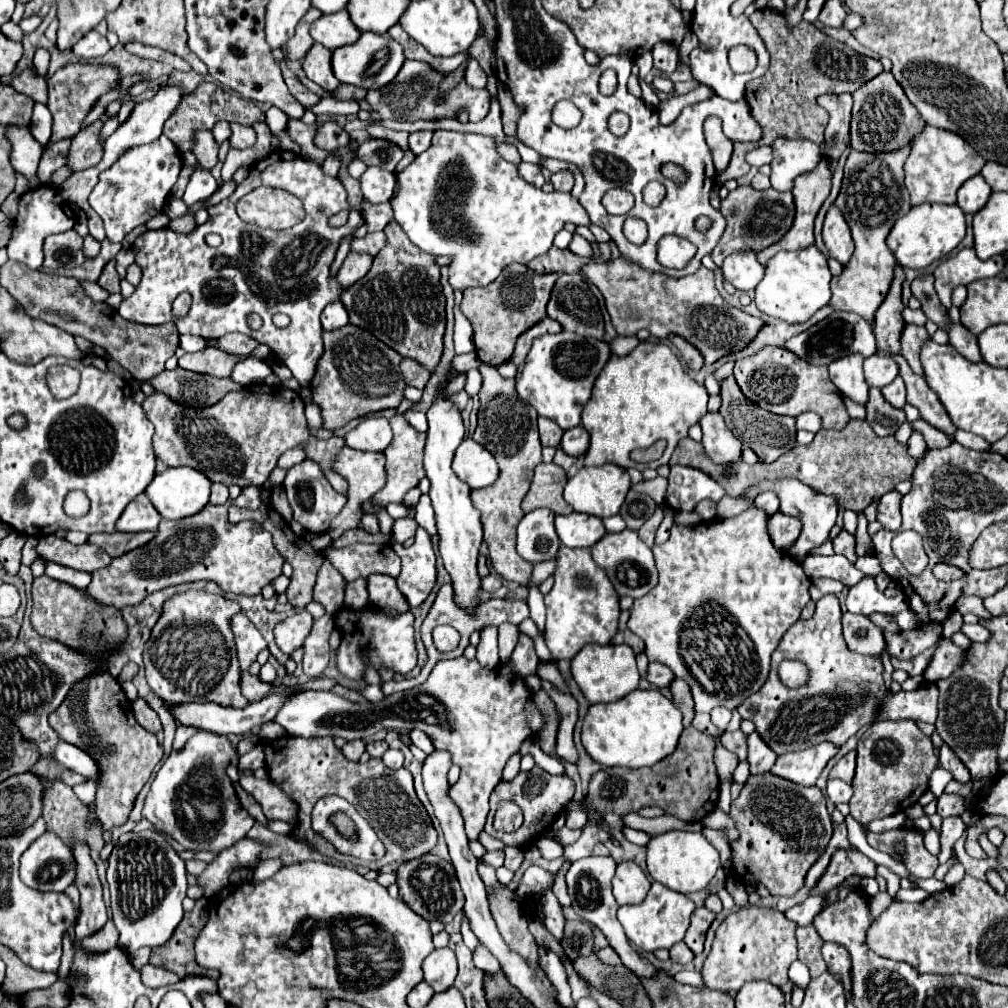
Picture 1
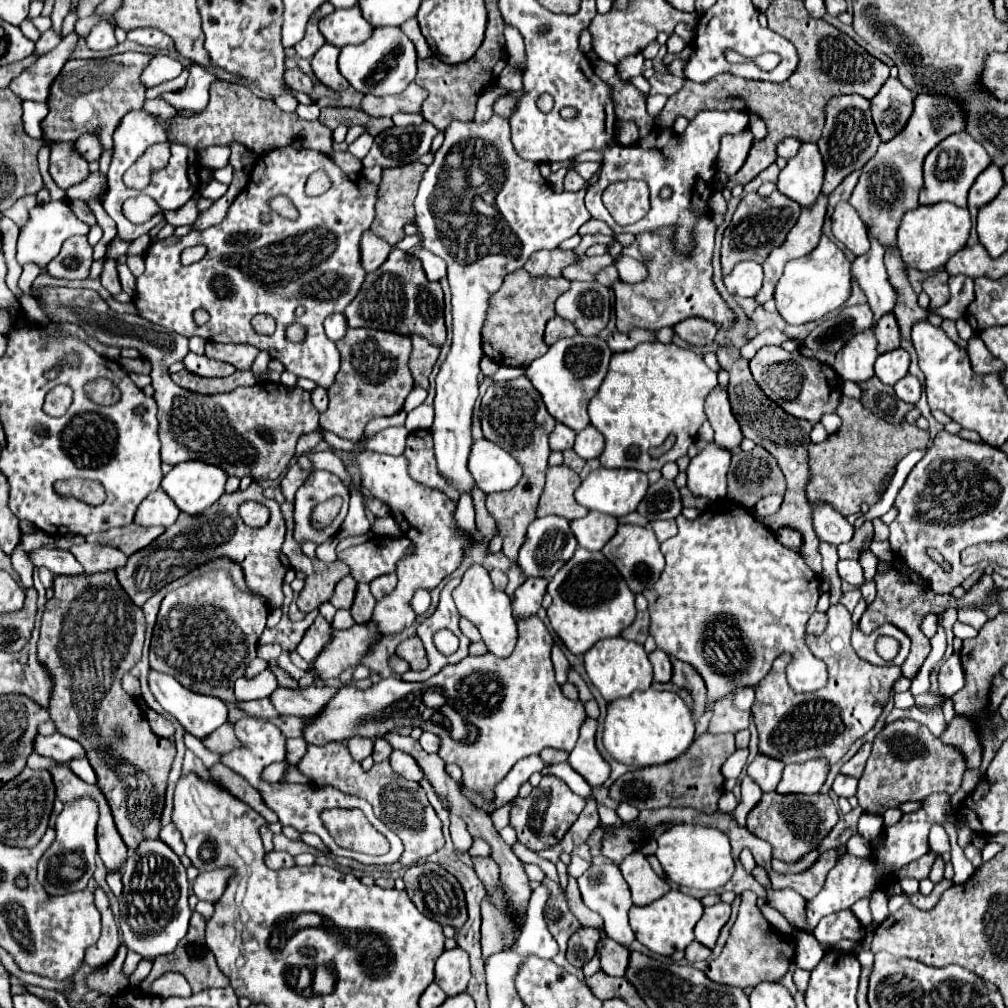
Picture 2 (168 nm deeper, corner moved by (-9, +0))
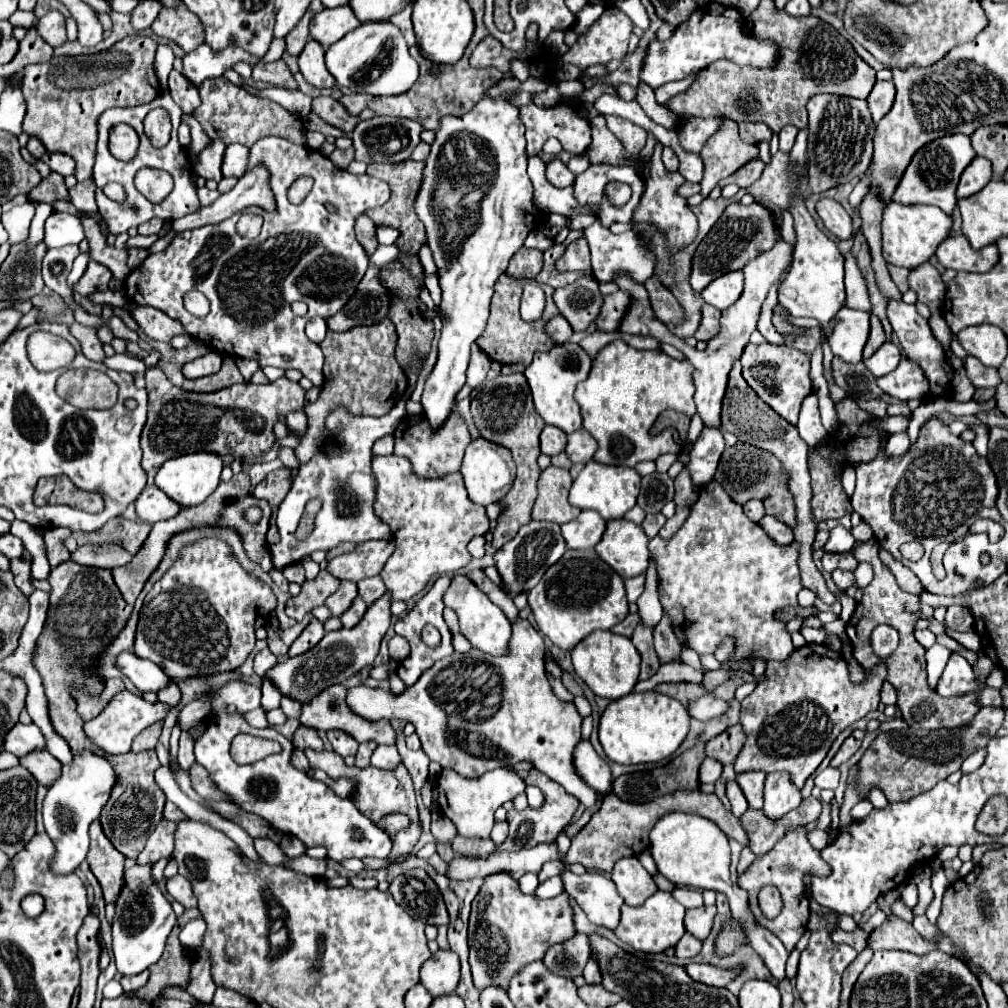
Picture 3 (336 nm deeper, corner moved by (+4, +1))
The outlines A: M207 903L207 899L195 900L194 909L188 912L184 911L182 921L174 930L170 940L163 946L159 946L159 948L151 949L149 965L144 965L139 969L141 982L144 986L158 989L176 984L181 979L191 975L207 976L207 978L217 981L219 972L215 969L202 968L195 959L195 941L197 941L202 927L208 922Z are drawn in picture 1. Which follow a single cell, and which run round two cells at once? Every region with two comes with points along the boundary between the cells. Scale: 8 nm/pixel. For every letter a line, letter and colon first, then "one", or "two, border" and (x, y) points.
A: two, border (149, 965), (173, 971), (181, 978)

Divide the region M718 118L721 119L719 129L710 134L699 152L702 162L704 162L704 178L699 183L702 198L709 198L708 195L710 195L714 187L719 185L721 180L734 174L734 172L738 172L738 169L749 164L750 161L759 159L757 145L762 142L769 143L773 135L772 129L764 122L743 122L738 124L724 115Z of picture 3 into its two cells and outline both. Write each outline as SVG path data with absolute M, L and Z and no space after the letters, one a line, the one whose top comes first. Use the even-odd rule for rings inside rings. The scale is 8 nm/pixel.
M724 115L718 118L721 119L719 129L710 134L699 152L704 162L704 178L699 183L702 198L709 198L708 195L721 180L738 172L750 161L759 159L757 145L744 143L740 139L738 123Z
M743 122L739 124L739 137L744 143L759 145L769 143L773 135L772 129L764 122Z

